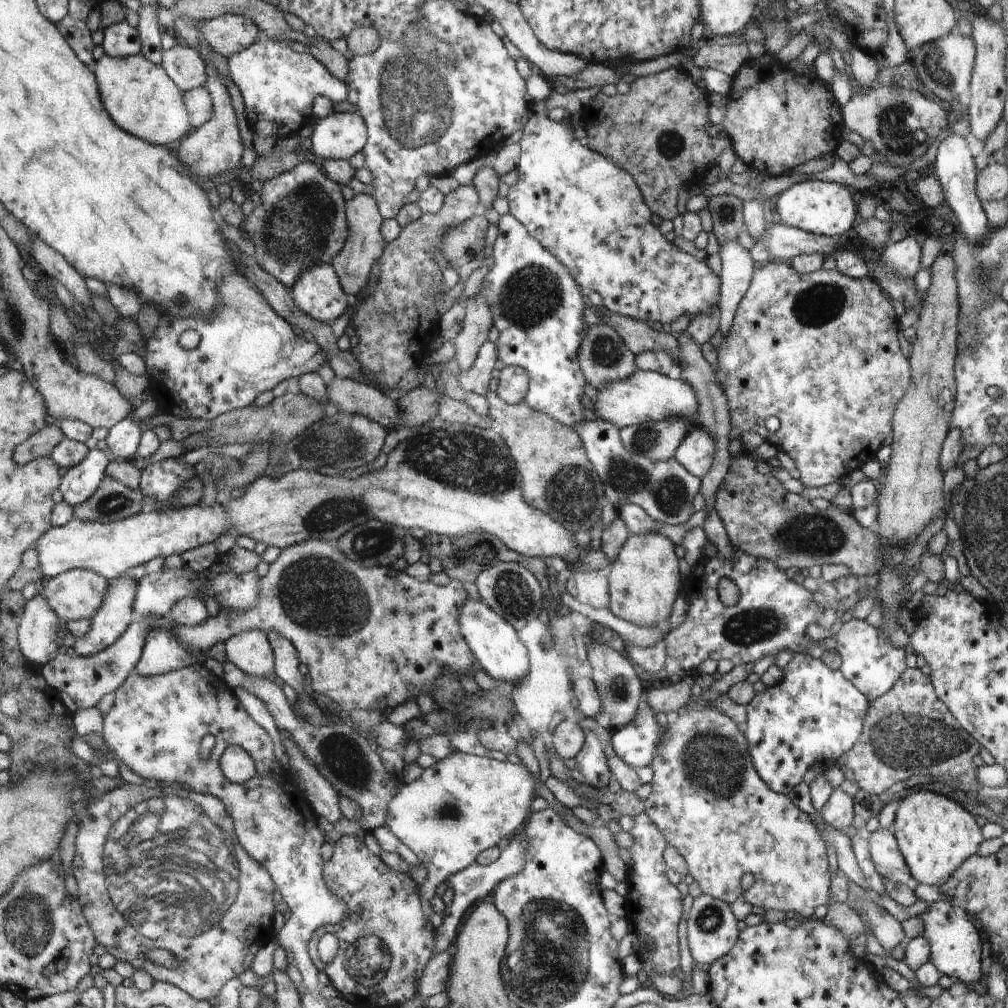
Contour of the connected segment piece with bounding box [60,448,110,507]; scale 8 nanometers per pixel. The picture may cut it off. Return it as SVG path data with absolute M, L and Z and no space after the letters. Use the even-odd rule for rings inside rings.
M100 448L92 449L82 464L71 468L63 476L63 485L60 489L64 500L72 507L82 506L90 500L92 495L100 490L107 475L108 464L110 458L106 456L106 452Z

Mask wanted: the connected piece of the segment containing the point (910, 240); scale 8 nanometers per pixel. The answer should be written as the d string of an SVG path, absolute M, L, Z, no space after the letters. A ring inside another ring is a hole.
M912 236L904 237L896 244L886 244L880 250L880 258L886 266L892 266L898 274L912 278L920 266L920 244Z

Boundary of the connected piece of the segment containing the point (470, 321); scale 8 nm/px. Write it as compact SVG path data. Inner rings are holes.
M482 286L476 291L476 296L467 298L466 316L460 334L454 342L455 361L460 372L464 372L474 364L478 350L488 341L488 332L492 327L492 312L488 308L486 298L482 296Z

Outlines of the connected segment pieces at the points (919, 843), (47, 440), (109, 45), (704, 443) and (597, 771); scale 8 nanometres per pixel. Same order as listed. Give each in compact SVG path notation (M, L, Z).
M922 789L903 798L898 805L892 824L893 834L899 839L899 849L918 883L944 885L962 868L967 858L976 855L982 844L980 828L958 802Z
M59 424L48 425L16 449L16 462L26 466L38 458L51 457L52 452L62 444L64 437L65 432Z
M127 21L106 29L102 46L105 54L114 58L142 55L144 50L139 27L130 26Z
M699 425L691 427L674 458L690 474L702 480L715 464L715 440Z
M584 731L585 741L582 750L576 755L576 766L580 774L586 778L588 785L593 788L607 788L611 772L607 765L607 758L596 734Z

